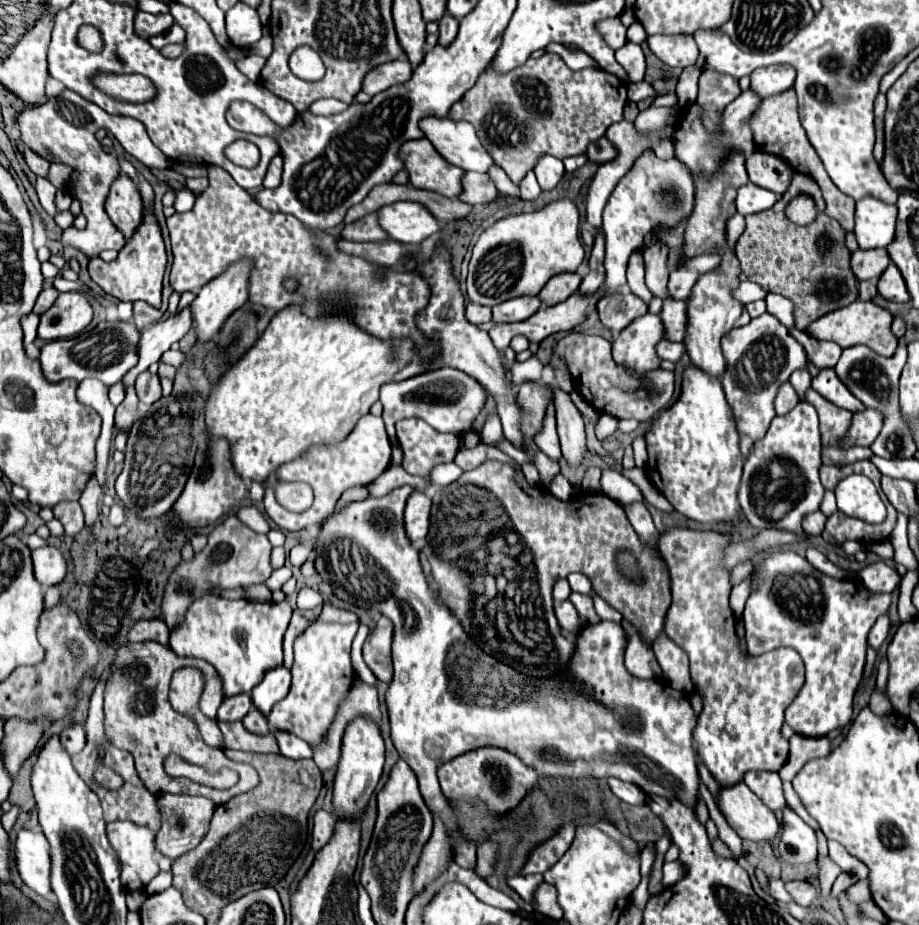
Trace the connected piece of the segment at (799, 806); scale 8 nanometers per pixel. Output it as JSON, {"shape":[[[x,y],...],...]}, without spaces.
{"shape":[[[783,782],[782,787],[787,805],[793,809],[814,830],[820,829],[818,823],[808,814],[804,808],[799,796],[794,791],[791,782]]]}

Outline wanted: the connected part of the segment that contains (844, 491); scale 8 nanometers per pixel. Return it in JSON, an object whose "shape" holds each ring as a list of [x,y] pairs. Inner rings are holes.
{"shape":[[[847,476],[839,482],[834,493],[837,507],[844,514],[858,517],[866,523],[882,523],[886,519],[886,505],[874,483],[866,476]]]}

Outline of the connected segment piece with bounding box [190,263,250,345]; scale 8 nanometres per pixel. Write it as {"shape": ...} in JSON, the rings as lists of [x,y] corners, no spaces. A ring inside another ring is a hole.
{"shape":[[[234,263],[234,267],[230,267],[230,271],[226,271],[226,275],[220,275],[218,279],[212,279],[196,295],[190,309],[192,309],[192,319],[194,319],[196,341],[200,345],[206,345],[208,341],[212,341],[222,331],[226,319],[234,311],[238,311],[242,305],[248,303],[248,287],[246,287],[246,275],[248,273],[250,273],[250,263]]]}

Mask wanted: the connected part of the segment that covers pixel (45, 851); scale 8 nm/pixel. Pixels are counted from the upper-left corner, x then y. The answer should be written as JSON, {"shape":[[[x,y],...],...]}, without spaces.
{"shape":[[[22,829],[14,843],[14,853],[24,883],[30,889],[34,889],[38,895],[46,899],[52,897],[52,887],[50,887],[52,857],[50,857],[48,839],[42,833]]]}

